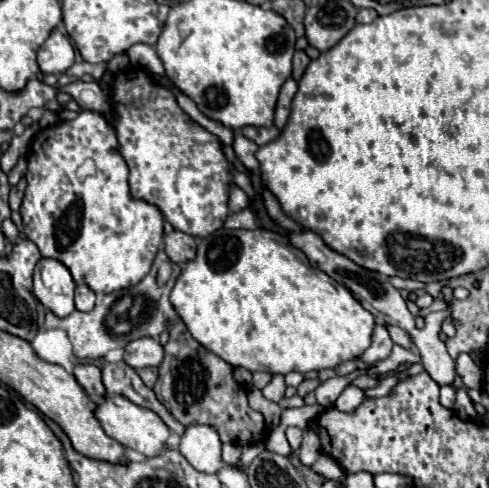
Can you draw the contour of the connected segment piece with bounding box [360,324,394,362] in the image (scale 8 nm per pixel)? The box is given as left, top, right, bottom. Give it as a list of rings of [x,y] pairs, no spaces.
[[[378,324],[374,328],[374,332],[372,332],[372,344],[370,344],[370,348],[364,350],[360,360],[364,360],[364,362],[386,360],[390,356],[390,352],[392,352],[392,346],[394,346],[394,342],[392,342],[388,330],[382,324]]]

